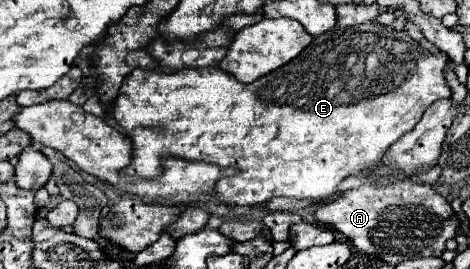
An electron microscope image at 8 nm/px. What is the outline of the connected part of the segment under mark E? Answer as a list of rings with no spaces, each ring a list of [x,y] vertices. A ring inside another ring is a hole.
[[[366,22],[360,26],[352,26],[352,28],[338,28],[338,30],[328,30],[324,34],[320,34],[300,56],[296,56],[294,60],[290,60],[288,64],[280,66],[278,70],[250,82],[250,84],[242,84],[236,78],[232,78],[232,74],[220,70],[220,68],[182,68],[178,72],[166,74],[166,72],[154,72],[154,70],[142,70],[136,68],[132,74],[128,74],[120,86],[120,92],[114,100],[114,104],[110,106],[108,114],[114,116],[116,126],[128,134],[128,138],[132,140],[132,162],[124,168],[124,176],[134,176],[134,178],[144,178],[144,180],[152,180],[156,176],[162,174],[162,160],[168,156],[174,158],[184,158],[184,160],[192,160],[192,162],[210,162],[210,164],[218,164],[218,166],[230,166],[234,168],[238,174],[234,176],[224,176],[216,182],[214,186],[214,194],[218,194],[220,202],[234,206],[256,206],[256,204],[264,204],[274,196],[288,196],[288,198],[328,198],[334,196],[340,182],[344,178],[348,178],[352,172],[360,172],[360,170],[372,170],[378,166],[378,162],[382,160],[384,152],[406,132],[410,132],[422,118],[424,110],[440,100],[440,98],[448,98],[452,92],[446,86],[444,80],[444,66],[446,66],[448,56],[446,54],[430,54],[430,56],[420,56],[420,52],[416,52],[416,42],[408,36],[406,30],[394,30],[392,26],[380,26],[374,22]]]

